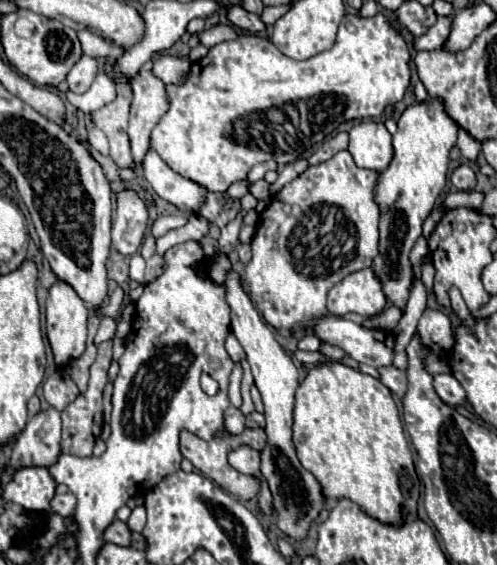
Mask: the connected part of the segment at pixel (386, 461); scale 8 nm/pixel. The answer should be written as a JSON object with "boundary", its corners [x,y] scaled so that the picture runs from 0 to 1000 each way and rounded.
{"boundary":[[[646,641],[618,658],[594,697],[590,782],[606,821],[634,839],[658,881],[702,881],[763,924],[807,927],[815,906],[839,906],[843,846],[835,839],[823,782],[811,768],[803,726],[787,690],[763,669],[726,662],[686,641]]]}

